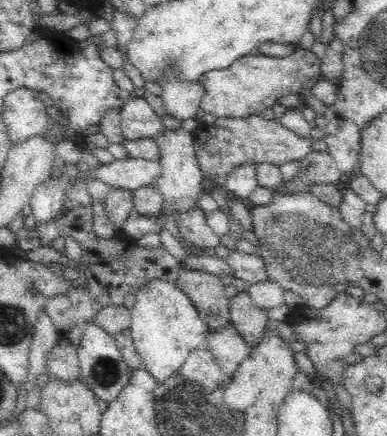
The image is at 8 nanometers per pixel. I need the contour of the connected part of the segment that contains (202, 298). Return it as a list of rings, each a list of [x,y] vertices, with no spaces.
[[[181,263],[176,283],[197,308],[207,330],[211,332],[231,323],[230,299],[224,295],[225,286],[219,276],[186,268],[186,264]]]

